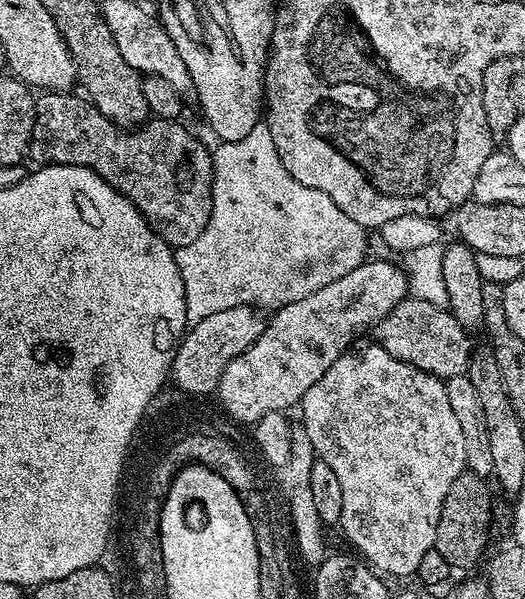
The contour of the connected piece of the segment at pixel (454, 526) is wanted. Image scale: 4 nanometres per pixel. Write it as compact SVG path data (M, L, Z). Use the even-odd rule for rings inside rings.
M465 470L450 485L450 493L442 501L442 513L436 526L435 550L446 557L454 569L468 567L476 562L484 551L484 542L488 539L488 518L492 515L492 499L488 496L488 487L481 476Z

